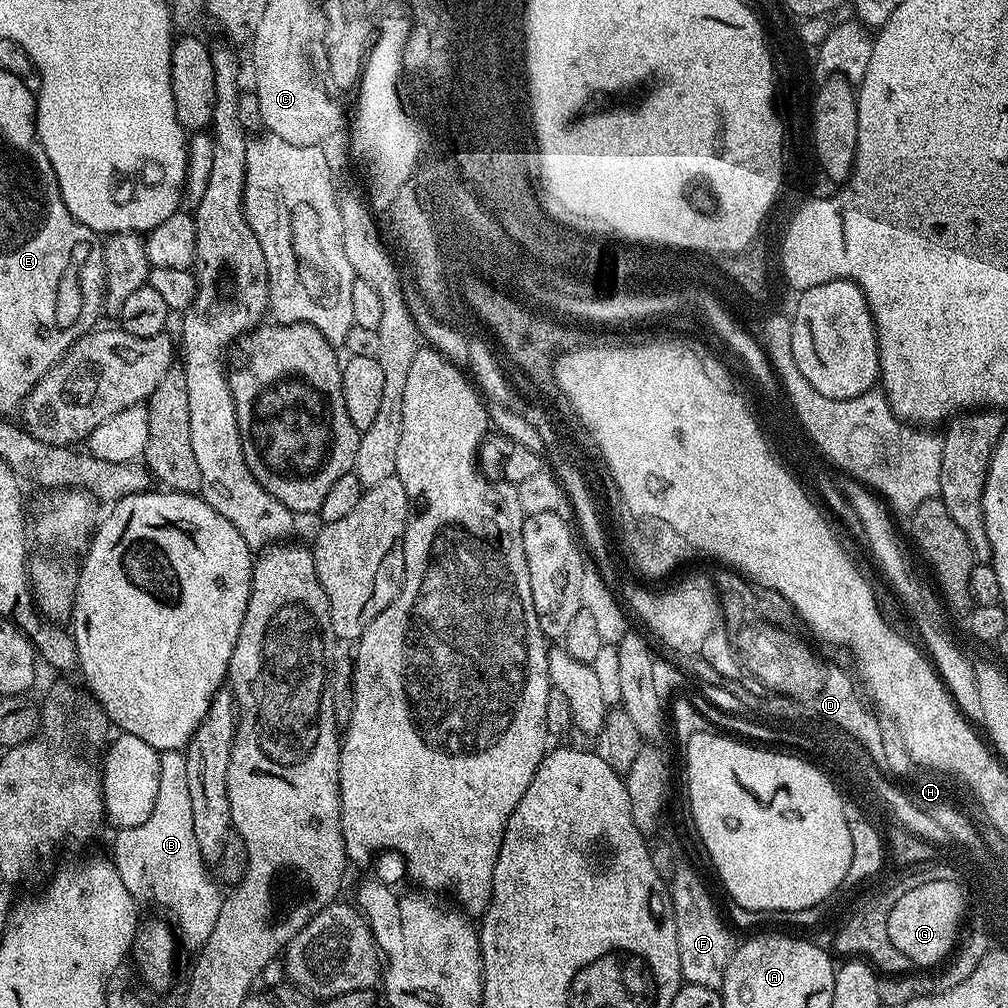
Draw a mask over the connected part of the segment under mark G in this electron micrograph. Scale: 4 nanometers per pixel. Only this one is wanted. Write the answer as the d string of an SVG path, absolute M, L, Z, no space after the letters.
M955 880L925 882L904 902L898 903L895 914L890 918L888 936L896 940L899 947L905 947L906 958L910 958L913 966L921 964L921 969L928 970L931 964L938 963L940 959L943 961L956 948L961 935L960 923L964 918L966 920L963 891L965 889Z

